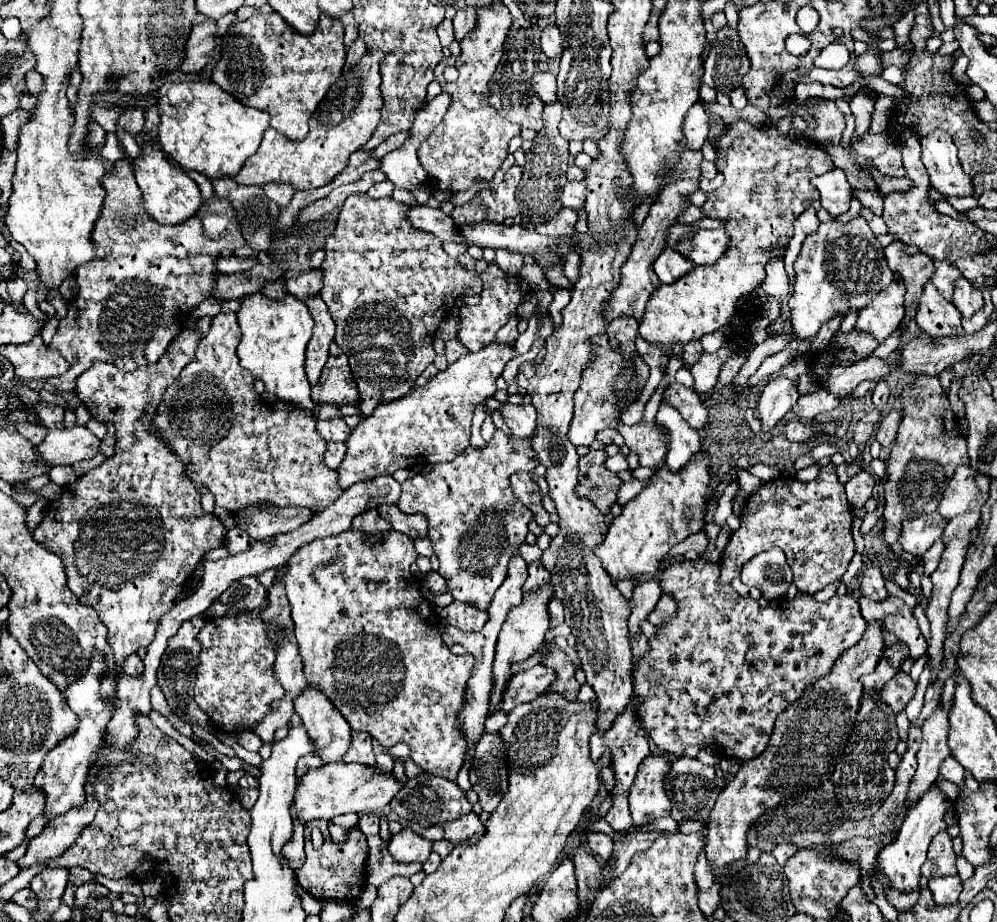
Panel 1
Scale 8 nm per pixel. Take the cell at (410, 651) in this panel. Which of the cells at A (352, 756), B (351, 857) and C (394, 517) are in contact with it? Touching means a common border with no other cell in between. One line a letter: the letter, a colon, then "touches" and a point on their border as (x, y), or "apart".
A: touches (365, 731)
B: apart
C: touches (403, 533)

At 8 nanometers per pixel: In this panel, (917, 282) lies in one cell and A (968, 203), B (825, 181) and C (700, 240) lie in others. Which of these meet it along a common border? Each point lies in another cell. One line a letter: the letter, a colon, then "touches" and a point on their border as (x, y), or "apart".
A: apart
B: apart
C: apart

